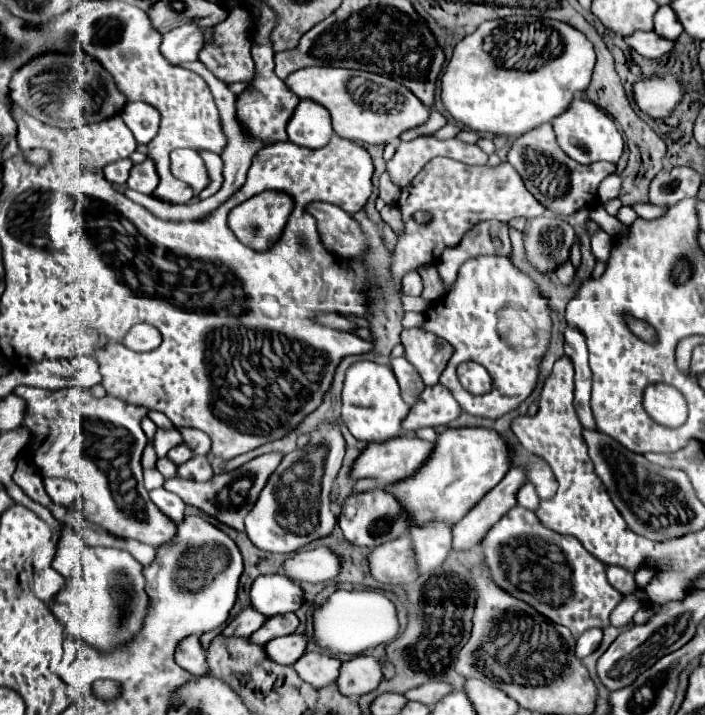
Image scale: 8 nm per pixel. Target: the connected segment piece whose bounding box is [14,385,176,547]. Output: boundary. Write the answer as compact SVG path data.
M18 385L14 389L14 395L26 401L22 427L30 431L32 439L42 439L32 459L34 465L44 477L64 477L64 479L72 479L78 485L80 493L74 507L86 521L104 527L114 537L136 539L154 547L168 543L176 535L176 525L170 523L170 519L166 519L166 515L162 515L154 507L154 503L150 503L148 491L144 489L144 481L142 481L140 459L148 439L140 427L140 421L148 415L146 407L130 405L112 395L96 399L90 395L90 391L78 387L50 391L40 387Z

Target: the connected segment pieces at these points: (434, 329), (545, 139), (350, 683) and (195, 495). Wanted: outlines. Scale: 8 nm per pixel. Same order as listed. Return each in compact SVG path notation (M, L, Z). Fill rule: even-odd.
M482 255L466 261L466 265L460 267L458 279L448 291L446 297L438 299L428 311L426 311L426 321L424 329L446 339L452 347L454 353L448 361L448 367L444 369L440 383L448 387L462 407L462 411L476 415L476 417L488 417L488 419L498 419L510 411L514 411L534 389L536 379L538 379L538 365L540 357L548 347L550 339L550 307L548 301L540 295L538 287L530 277L520 273L506 257L496 255ZM506 305L520 307L528 315L532 315L532 329L534 329L534 343L530 347L520 347L520 345L510 345L502 339L498 331L498 311L504 309ZM464 361L474 361L486 367L486 371L492 377L492 389L486 395L472 395L468 393L458 377L456 377L456 367Z
M540 125L538 129L528 131L526 135L518 137L508 151L508 161L522 177L526 189L550 211L552 215L572 215L578 209L596 207L598 205L598 185L604 177L616 173L616 163L590 163L580 165L570 159L556 143L556 135L552 125Z
M358 655L350 661L344 661L340 667L340 677L336 685L346 697L362 697L374 691L382 681L382 669L378 659L370 655Z
M280 453L260 455L260 457L252 459L250 463L246 463L244 467L240 467L240 469L236 469L232 473L214 475L210 481L198 483L198 481L186 481L182 477L174 477L174 479L168 479L164 483L164 487L166 487L166 491L176 493L186 505L198 507L206 515L214 517L216 521L220 521L220 523L236 529L236 531L244 531L244 517L254 507L254 503L256 503L262 487L266 485L268 477L274 473L274 469L280 465L280 461L282 461Z

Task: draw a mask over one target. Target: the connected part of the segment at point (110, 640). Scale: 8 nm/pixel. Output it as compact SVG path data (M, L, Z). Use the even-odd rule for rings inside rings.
M94 547L88 551L94 557L106 557L106 591L94 591L100 589L100 585L88 585L84 579L82 583L68 581L68 585L52 599L50 609L70 637L82 639L100 651L112 651L120 643L130 641L142 627L142 619L148 607L142 565L130 553L120 549Z

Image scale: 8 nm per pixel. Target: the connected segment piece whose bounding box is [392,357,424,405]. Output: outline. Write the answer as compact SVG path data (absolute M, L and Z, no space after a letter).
M394 357L392 359L392 371L400 383L402 389L402 397L408 405L414 405L414 401L418 399L418 395L424 389L424 383L420 379L420 375L416 373L416 369L404 359L404 357Z

